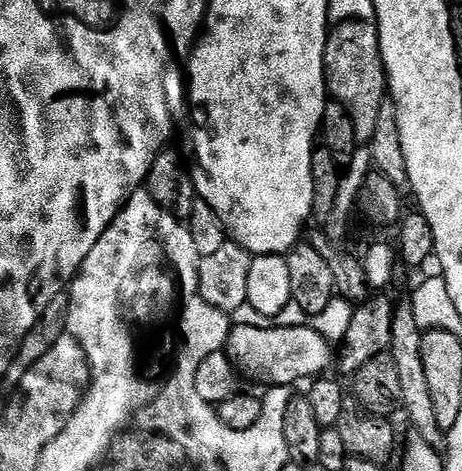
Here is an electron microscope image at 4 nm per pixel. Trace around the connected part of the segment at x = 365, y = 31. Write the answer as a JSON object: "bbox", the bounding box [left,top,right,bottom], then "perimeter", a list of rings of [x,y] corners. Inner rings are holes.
{"bbox":[326,21,388,143],"perimeter":[[[373,21],[339,22],[329,31],[326,39],[326,88],[329,97],[344,104],[348,116],[352,116],[359,143],[373,143],[374,133],[380,124],[380,110],[388,100],[386,65],[382,62],[382,39],[379,38],[378,27]]]}

